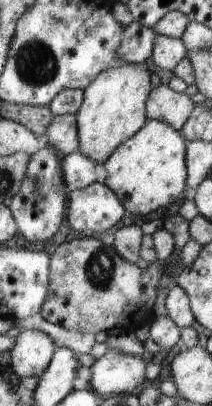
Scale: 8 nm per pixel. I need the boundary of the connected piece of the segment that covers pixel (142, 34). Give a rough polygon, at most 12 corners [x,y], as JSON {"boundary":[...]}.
{"boundary":[[134,20],[117,53],[124,62],[144,64],[152,56],[152,27]]}

